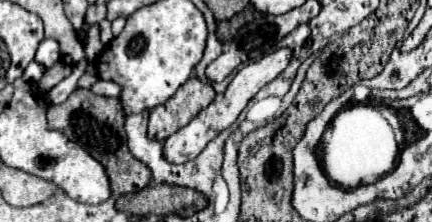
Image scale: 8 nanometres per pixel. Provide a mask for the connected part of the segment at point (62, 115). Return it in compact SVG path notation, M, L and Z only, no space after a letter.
M75 90L63 104L49 106L47 110L49 128L63 132L69 140L83 144L93 158L97 158L111 180L113 194L129 194L139 192L151 184L151 170L147 164L139 162L127 148L127 134L125 134L125 112L119 98L97 96L91 90Z

